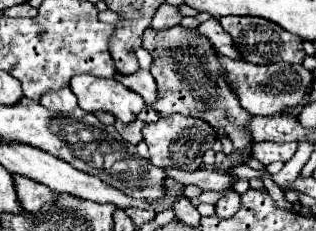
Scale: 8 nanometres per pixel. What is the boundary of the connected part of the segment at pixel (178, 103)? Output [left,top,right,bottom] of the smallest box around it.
[143,25,251,149]

